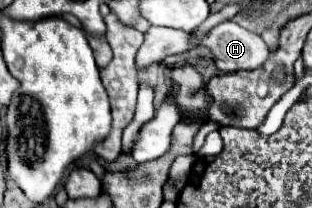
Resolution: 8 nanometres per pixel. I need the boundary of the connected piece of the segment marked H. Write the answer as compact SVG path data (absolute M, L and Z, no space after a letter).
M233 21L213 27L199 43L211 49L217 67L225 73L259 69L271 57L271 49L259 35Z

